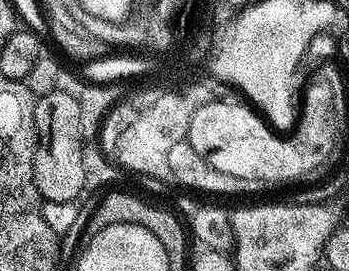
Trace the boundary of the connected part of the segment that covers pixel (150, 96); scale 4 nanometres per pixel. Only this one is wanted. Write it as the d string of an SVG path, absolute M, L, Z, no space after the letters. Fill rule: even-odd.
M152 85L134 95L126 94L104 118L99 136L101 148L118 168L134 171L137 175L150 175L163 185L172 185L173 167L169 165L169 149L171 145L189 142L189 126L196 108L194 96L185 98L161 94Z

